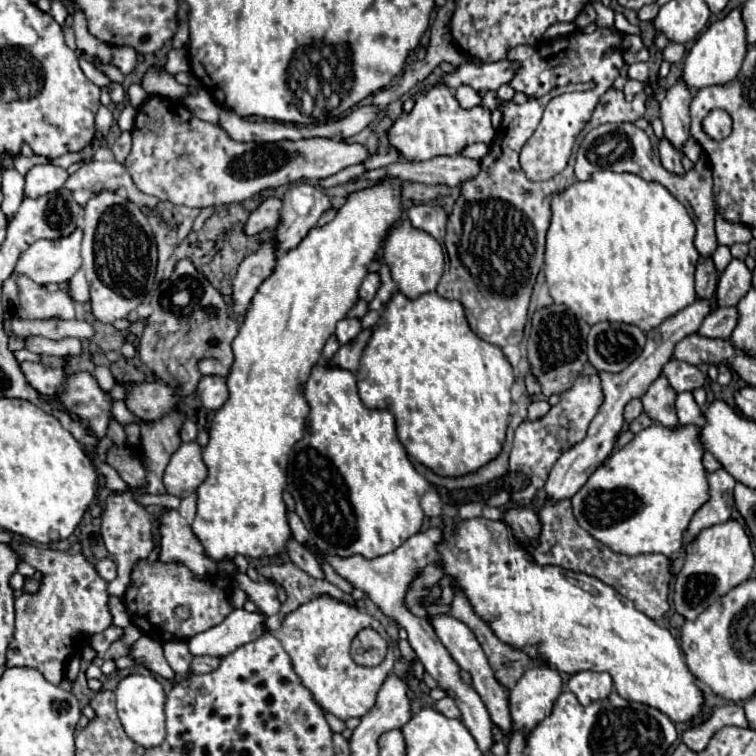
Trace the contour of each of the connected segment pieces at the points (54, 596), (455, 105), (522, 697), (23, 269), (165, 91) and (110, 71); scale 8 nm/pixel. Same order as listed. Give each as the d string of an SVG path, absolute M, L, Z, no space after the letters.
M11 541L9 547L21 561L43 573L43 583L35 595L15 599L15 633L7 649L7 667L25 665L41 671L51 683L63 683L67 659L77 649L77 635L97 635L113 623L107 609L107 581L83 557L81 545L73 545L69 551L53 551Z
M443 81L435 83L425 95L419 95L409 113L401 113L389 127L389 145L405 161L427 161L437 155L459 155L471 143L491 145L495 129L491 125L491 111L483 105L463 109L453 91Z
M529 667L513 691L509 691L509 711L515 721L515 731L525 729L529 733L545 715L549 715L561 691L563 681L553 667Z
M77 227L73 235L55 241L39 239L25 253L21 253L15 273L27 275L39 285L69 281L81 267L81 237L83 231Z
M149 67L141 85L149 95L163 95L173 101L185 99L189 95L189 87L177 83L175 77L167 73L163 67Z
M95 59L95 65L111 79L111 81L117 81L117 83L123 83L123 73L117 69L117 67L113 67L113 65L103 65L99 59Z

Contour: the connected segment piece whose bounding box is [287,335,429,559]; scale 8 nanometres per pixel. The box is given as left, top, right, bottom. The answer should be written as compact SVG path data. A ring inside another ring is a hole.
M331 335L323 347L325 361L315 363L305 383L305 399L311 407L311 413L307 417L303 439L299 439L291 449L287 485L297 505L295 513L301 517L319 549L331 555L363 555L373 559L391 553L421 529L423 511L419 501L429 483L413 469L403 445L399 443L395 433L395 417L389 411L367 409L357 395L355 375L341 367L329 367L329 359L339 347L341 345L337 337Z

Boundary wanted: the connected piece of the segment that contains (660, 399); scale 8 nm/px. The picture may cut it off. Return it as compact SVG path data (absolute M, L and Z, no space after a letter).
M659 377L649 385L647 393L641 399L643 411L647 413L647 417L651 417L653 423L661 423L663 427L675 429L679 427L677 413L675 413L675 395L677 393L669 387L667 379Z

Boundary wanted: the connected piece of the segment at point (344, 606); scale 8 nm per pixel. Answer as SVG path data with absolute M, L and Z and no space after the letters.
M323 595L323 597L315 597L311 599L309 603L303 603L301 607L297 607L295 611L291 611L289 615L285 615L283 623L281 623L281 629L275 631L275 637L281 639L283 643L283 649L287 651L287 655L291 657L291 663L293 663L293 671L297 673L297 677L301 679L303 687L307 687L313 695L313 699L323 707L327 709L329 713L333 713L335 717L339 717L341 721L347 721L349 717L363 717L375 703L375 695L377 691L381 689L383 681L387 679L387 675L393 671L393 663L395 663L395 655L393 653L387 653L387 657L377 665L377 667L363 667L363 665L357 665L353 659L351 659L351 653L349 653L349 647L351 647L351 641L353 637L365 629L365 627L371 627L373 623L373 617L361 609L357 609L355 605L349 605L349 603L341 603L341 601L335 601L333 597L329 595Z

